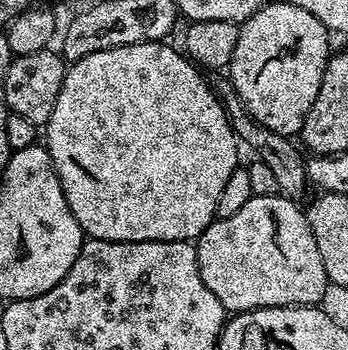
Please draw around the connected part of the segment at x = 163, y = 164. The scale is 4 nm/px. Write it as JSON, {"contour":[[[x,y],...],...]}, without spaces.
{"contour":[[[139,41],[126,47],[94,51],[94,55],[86,55],[67,66],[62,91],[58,91],[58,103],[54,103],[54,111],[46,126],[46,132],[48,132],[46,148],[54,171],[62,183],[66,203],[70,203],[70,211],[74,211],[74,219],[78,219],[78,223],[89,238],[98,241],[195,242],[200,232],[216,217],[218,195],[222,195],[222,186],[226,184],[226,179],[230,179],[230,175],[234,175],[234,171],[241,164],[239,149],[241,146],[238,144],[237,135],[228,121],[222,103],[214,95],[205,74],[189,61],[179,48],[176,49],[171,49],[164,41]]]}

